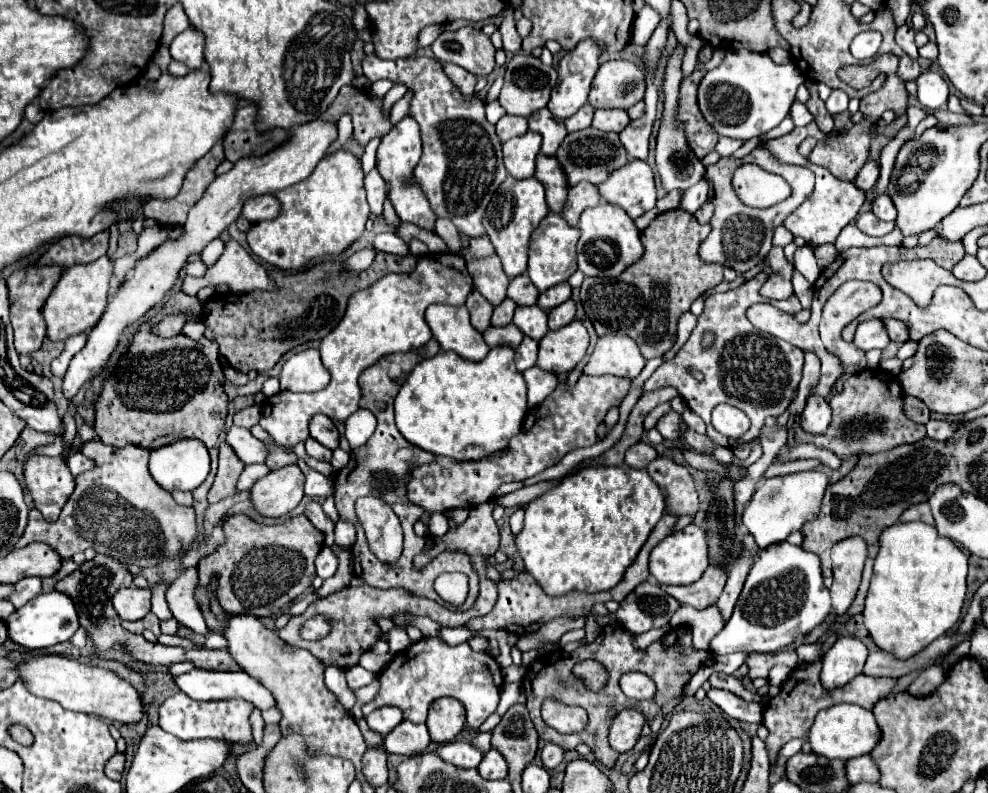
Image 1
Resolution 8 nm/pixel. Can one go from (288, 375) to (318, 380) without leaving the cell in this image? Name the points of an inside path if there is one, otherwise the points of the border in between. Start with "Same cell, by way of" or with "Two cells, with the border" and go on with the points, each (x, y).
Same cell, by way of (301, 368)

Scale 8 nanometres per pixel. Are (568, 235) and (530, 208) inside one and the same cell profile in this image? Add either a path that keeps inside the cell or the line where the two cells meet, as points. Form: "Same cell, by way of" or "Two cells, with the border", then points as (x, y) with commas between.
Two cells, with the border (526, 272), (532, 232), (536, 231), (536, 228), (538, 228), (540, 222), (544, 218), (546, 218), (546, 216), (549, 214), (549, 211)

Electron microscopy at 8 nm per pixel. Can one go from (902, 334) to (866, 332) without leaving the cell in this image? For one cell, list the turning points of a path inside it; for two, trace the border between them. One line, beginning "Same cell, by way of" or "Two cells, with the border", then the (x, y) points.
Two cells, with the border (882, 319), (882, 322), (885, 326), (885, 331), (887, 331), (889, 339), (891, 341)

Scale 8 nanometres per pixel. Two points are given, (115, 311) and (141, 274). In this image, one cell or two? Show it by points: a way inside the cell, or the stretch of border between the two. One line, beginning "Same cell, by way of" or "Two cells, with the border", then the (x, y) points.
Same cell, by way of (134, 293)

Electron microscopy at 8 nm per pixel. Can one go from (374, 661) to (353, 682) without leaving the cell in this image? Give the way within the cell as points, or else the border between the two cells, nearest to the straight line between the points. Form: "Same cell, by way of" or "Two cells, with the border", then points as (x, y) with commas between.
Two cells, with the border (359, 665), (363, 666), (366, 670), (376, 672)

